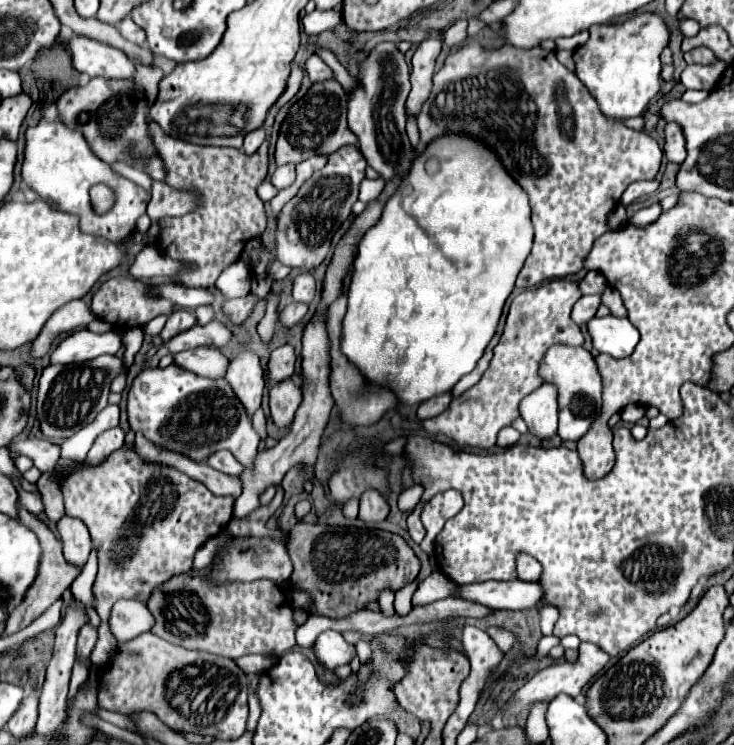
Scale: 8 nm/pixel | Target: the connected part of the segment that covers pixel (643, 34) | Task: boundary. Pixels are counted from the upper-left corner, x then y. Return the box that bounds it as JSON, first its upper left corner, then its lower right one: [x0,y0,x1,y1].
[574,13,670,119]

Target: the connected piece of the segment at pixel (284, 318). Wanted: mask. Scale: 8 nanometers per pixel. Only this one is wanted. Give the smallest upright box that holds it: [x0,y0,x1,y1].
[278,303,308,327]

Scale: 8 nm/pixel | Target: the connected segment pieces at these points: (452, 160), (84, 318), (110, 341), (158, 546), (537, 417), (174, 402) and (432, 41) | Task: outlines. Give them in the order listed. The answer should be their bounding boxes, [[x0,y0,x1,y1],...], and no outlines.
[[342,133,534,405],[32,301,96,359],[50,329,122,365],[62,445,234,665],[520,383,558,441],[128,365,258,467],[406,33,442,117]]

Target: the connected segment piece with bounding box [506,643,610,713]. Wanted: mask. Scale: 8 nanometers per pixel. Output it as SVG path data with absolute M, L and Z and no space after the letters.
M580 643L576 663L566 661L566 663L554 663L554 665L550 665L550 667L544 667L544 669L538 671L522 689L518 689L518 693L514 695L512 703L508 703L506 709L510 709L512 713L520 713L522 707L526 707L526 705L530 707L530 705L536 703L536 701L554 699L554 697L560 695L560 693L566 693L566 695L576 697L576 695L582 691L582 687L584 687L596 673L600 673L600 671L604 669L604 665L608 663L608 659L610 659L610 655L608 655L604 649L600 649L598 645Z

